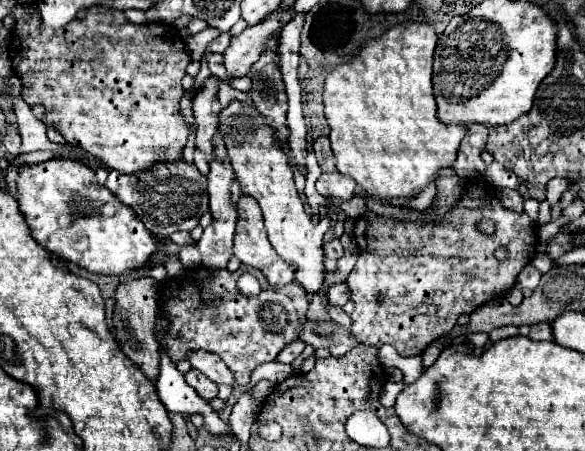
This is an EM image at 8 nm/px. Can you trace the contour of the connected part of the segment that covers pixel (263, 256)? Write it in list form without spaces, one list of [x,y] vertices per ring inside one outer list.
[[[242,195],[238,199],[238,223],[236,223],[236,235],[234,235],[234,255],[244,263],[244,265],[252,265],[256,269],[260,269],[264,273],[264,277],[268,279],[268,283],[272,287],[278,285],[286,285],[294,281],[294,273],[296,267],[286,263],[280,255],[276,255],[276,251],[272,249],[268,237],[266,237],[266,229],[264,229],[264,221],[262,221],[262,213],[260,207],[256,205],[256,201],[248,195]]]

